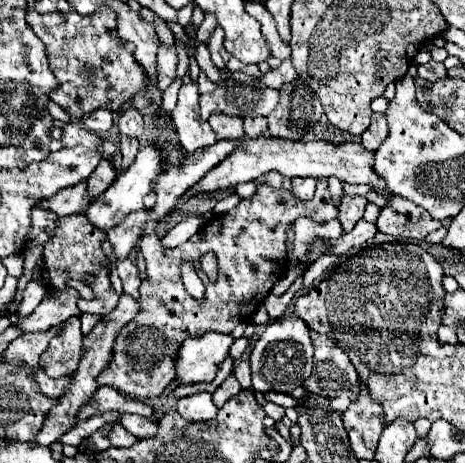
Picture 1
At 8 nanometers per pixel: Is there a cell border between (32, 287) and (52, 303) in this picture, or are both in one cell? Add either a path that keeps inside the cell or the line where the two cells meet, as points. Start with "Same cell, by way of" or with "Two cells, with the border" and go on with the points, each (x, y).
Two cells, with the border (20, 320), (25, 319), (27, 316), (31, 315), (35, 311), (35, 308), (39, 306), (41, 300), (45, 298), (47, 288)

